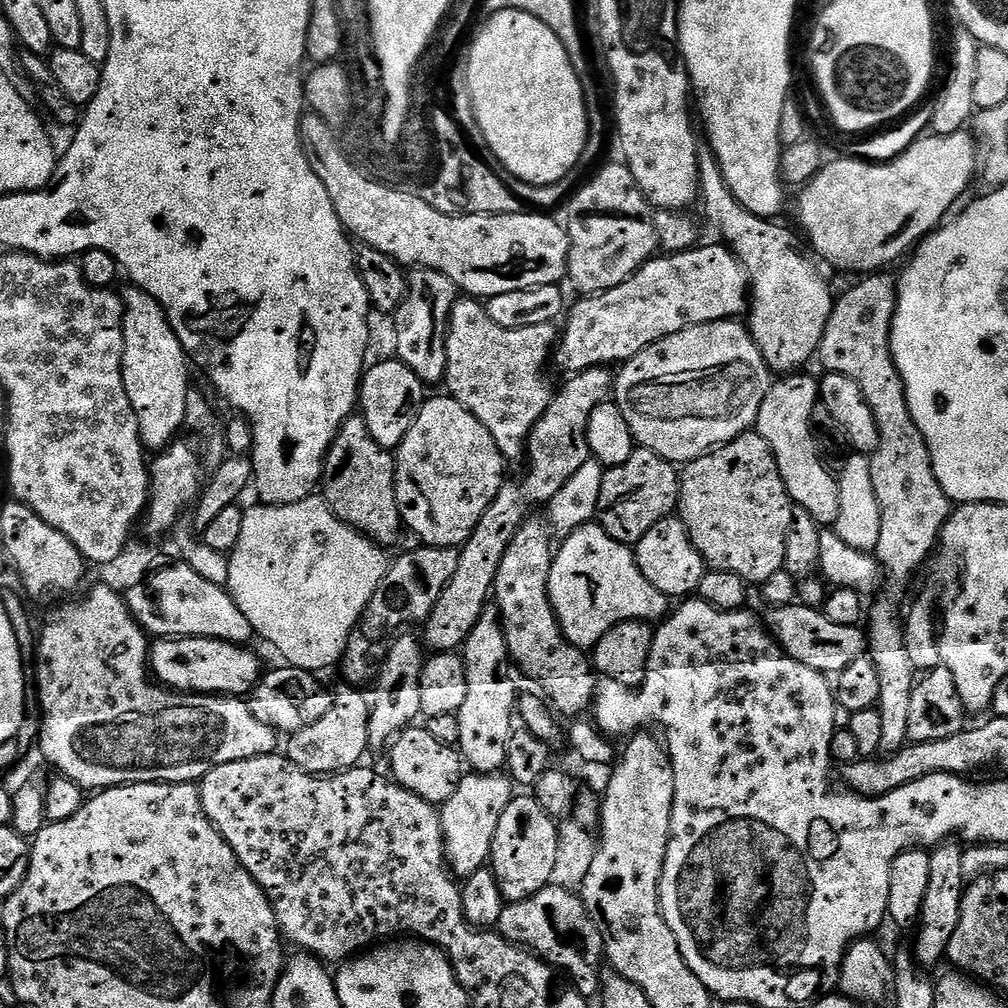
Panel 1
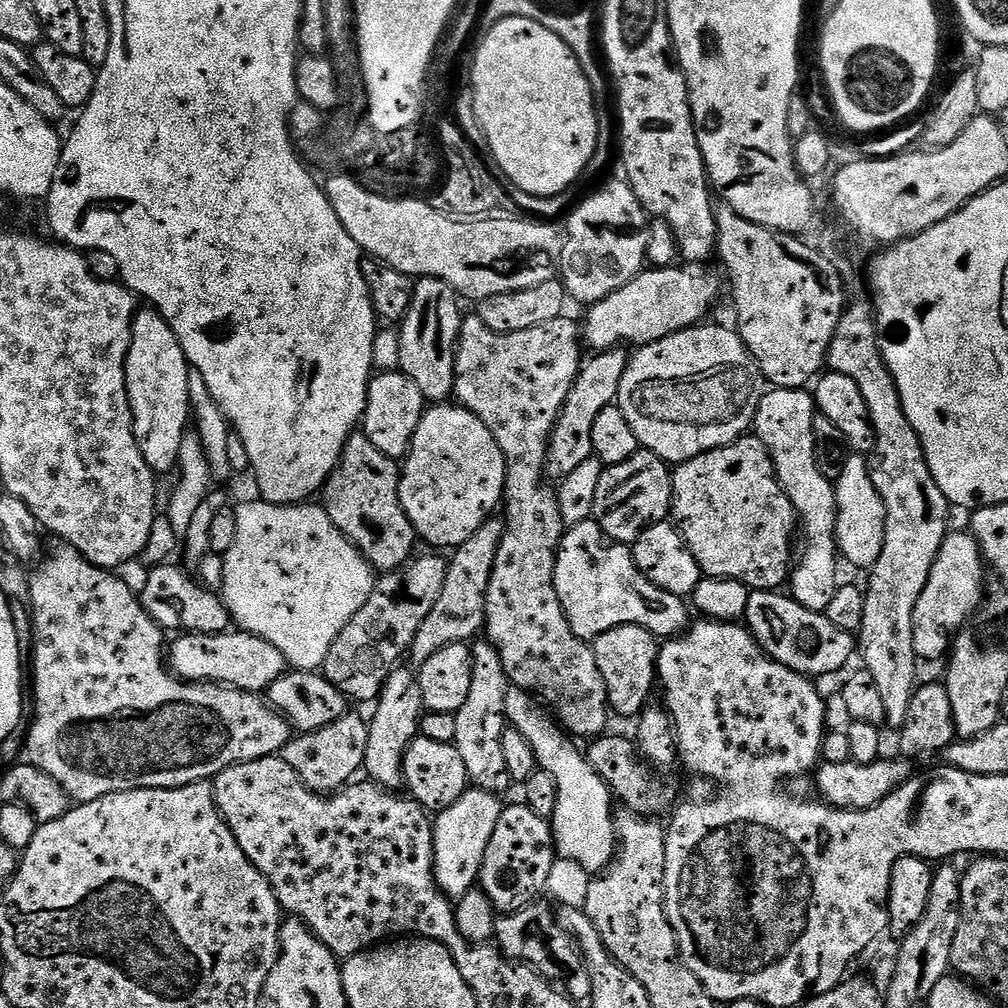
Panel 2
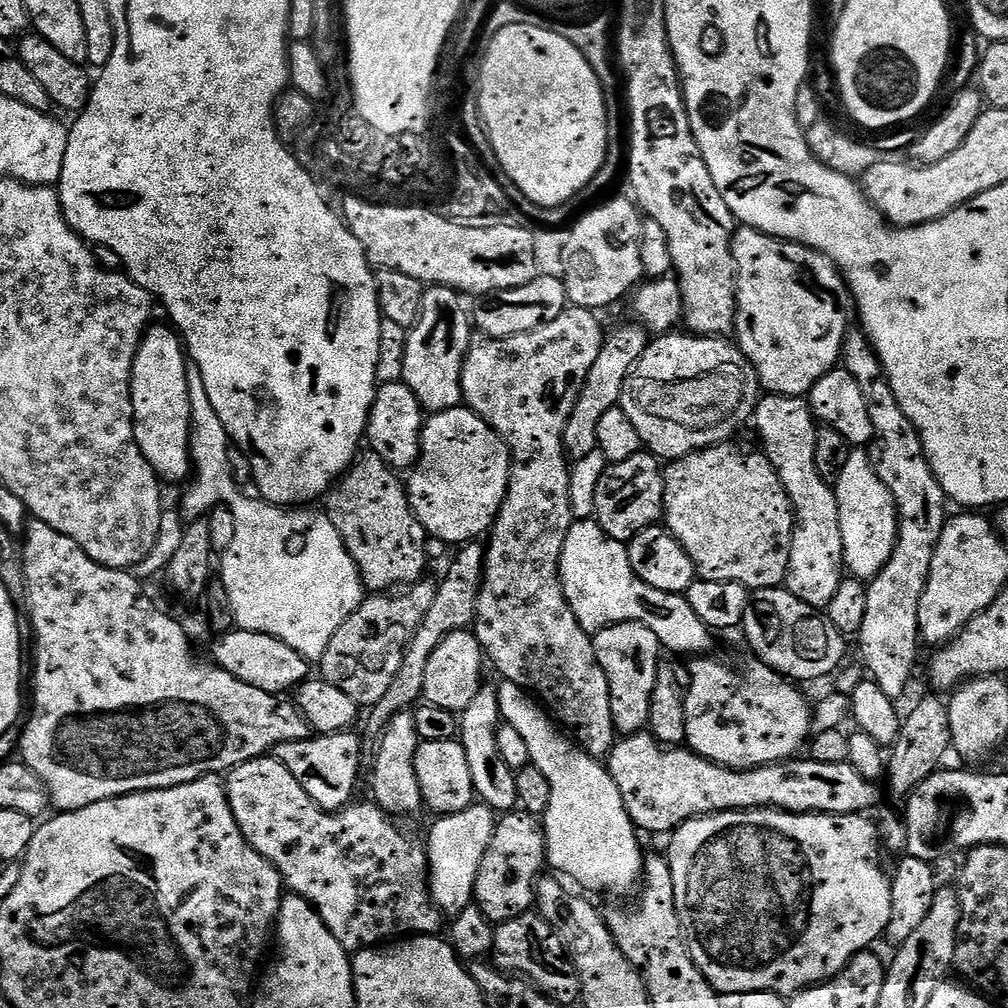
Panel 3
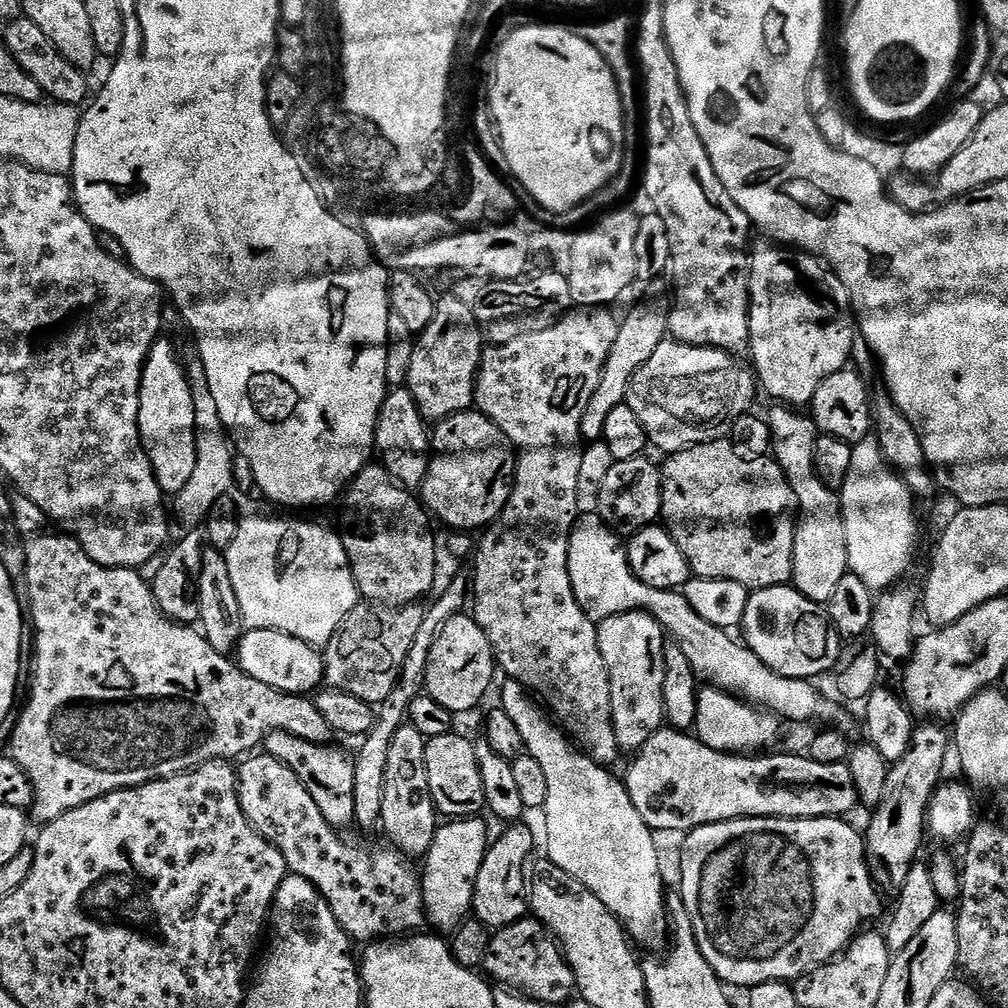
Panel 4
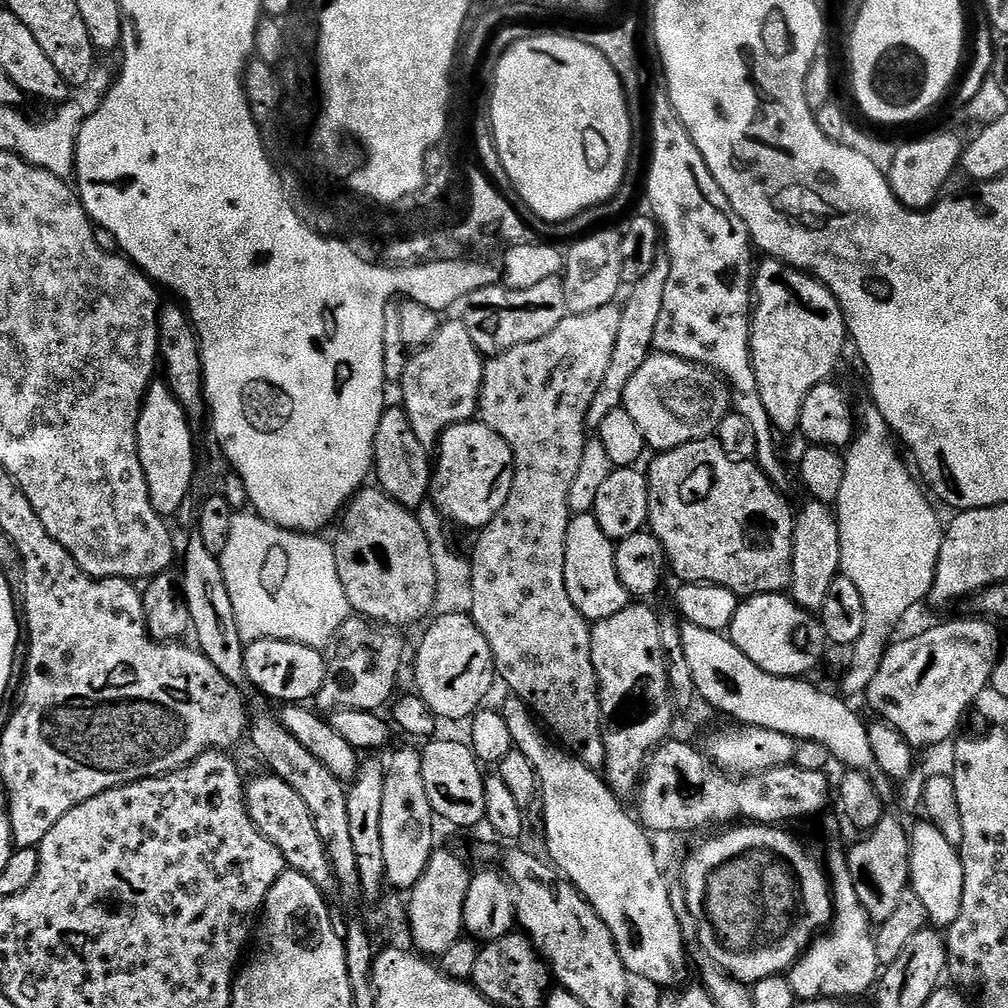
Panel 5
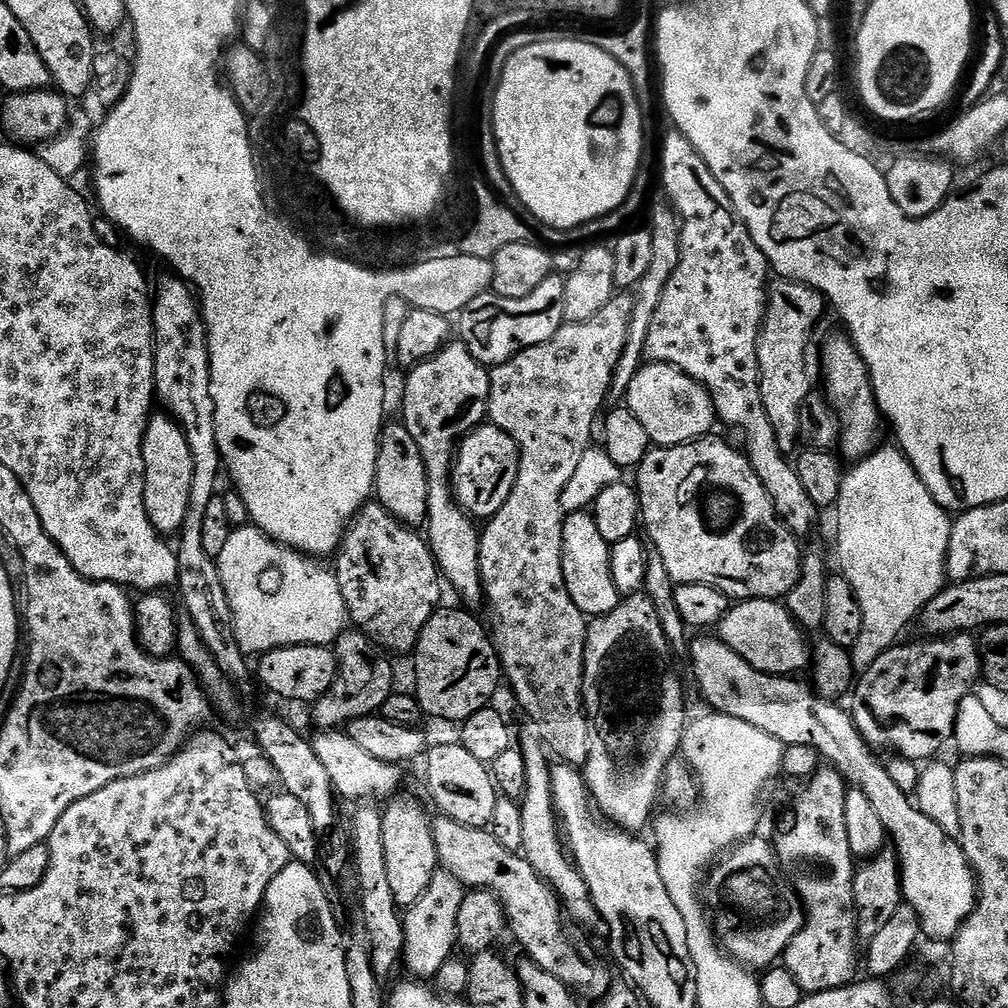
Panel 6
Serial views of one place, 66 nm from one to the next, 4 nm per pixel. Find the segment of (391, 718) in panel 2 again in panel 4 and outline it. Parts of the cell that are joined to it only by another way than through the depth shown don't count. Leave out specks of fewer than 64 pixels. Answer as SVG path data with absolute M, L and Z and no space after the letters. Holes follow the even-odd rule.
M411 726L397 730L386 754L386 770L382 782L382 806L379 827L388 835L387 843L405 857L423 858L436 837L438 813L432 804L426 782L424 746L426 738Z

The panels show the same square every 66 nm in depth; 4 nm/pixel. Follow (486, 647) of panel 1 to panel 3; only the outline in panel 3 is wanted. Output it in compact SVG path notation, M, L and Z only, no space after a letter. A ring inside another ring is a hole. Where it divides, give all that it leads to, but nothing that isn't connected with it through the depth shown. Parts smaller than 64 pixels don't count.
M481 685L478 694L474 696L464 713L461 713L460 741L470 763L470 774L474 779L477 797L493 810L494 802L510 802L515 809L518 804L516 774L506 765L502 754L498 751L497 730L500 725L500 707L496 689L495 685Z

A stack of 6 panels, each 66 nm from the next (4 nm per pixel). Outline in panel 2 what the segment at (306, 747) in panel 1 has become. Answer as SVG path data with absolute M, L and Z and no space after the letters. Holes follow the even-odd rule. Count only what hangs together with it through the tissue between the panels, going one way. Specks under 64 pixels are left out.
M345 711L344 716L335 720L330 726L320 728L316 732L293 735L283 750L282 759L313 792L321 794L339 792L355 777L352 775L356 771L359 773L364 767L368 725L369 721L365 717L363 720L356 712Z

